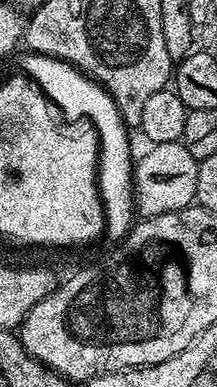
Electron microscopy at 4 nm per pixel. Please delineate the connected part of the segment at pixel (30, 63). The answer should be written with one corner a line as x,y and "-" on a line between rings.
24,54
20,64
24,67
21,68
23,75
34,81
61,113
64,111
68,116
85,116
93,124
91,127
98,137
98,187
100,203
104,206
104,232
112,242
123,240
134,223
134,155
128,145
129,129
120,118
115,100
95,80
64,60
56,60
53,56

